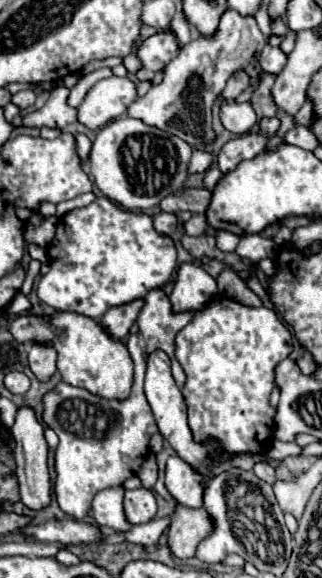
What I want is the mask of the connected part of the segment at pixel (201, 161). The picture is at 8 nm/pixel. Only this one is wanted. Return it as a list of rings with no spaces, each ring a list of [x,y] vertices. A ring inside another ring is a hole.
[[[196,150],[192,154],[192,160],[190,160],[190,168],[188,170],[190,170],[190,174],[194,174],[194,172],[206,172],[210,166],[212,166],[212,156],[208,152]]]

